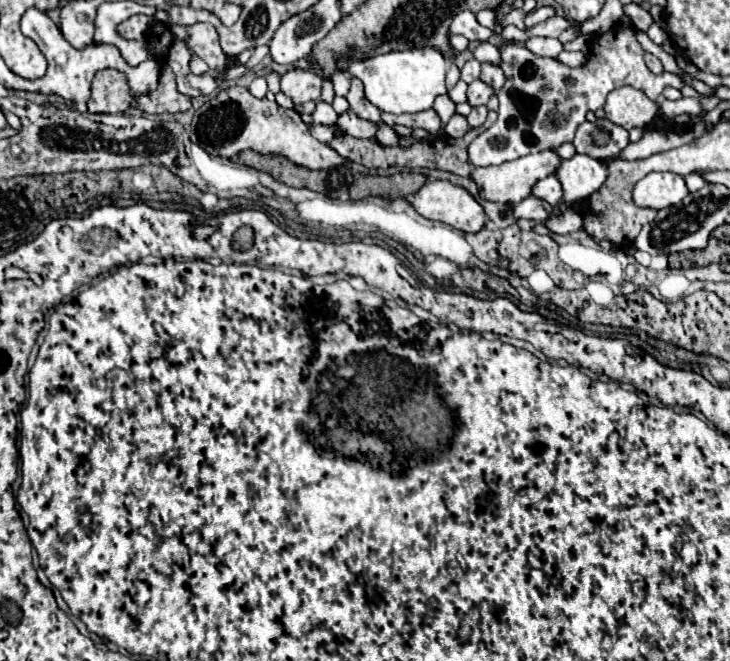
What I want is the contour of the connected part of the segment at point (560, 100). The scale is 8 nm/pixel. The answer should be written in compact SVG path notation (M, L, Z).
M626 14L614 28L596 36L592 44L598 44L598 54L592 54L588 62L578 68L568 68L556 58L536 58L536 54L528 54L526 46L520 44L504 44L500 54L506 84L496 94L500 100L498 120L470 144L470 162L474 166L500 164L532 152L556 148L564 142L572 142L572 138L576 152L592 158L612 158L630 142L628 130L612 124L610 120L596 120L594 124L584 122L586 112L602 108L606 96L614 88L626 84L642 90L652 100L656 100L666 86L674 86L678 90L684 86L676 74L664 72L656 76L648 70L644 64L644 50L636 40L636 28Z

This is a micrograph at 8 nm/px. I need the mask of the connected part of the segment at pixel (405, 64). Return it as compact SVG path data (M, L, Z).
M414 48L404 52L388 52L370 60L340 60L340 68L360 78L366 88L366 98L380 110L392 114L414 114L430 110L434 98L446 94L446 58L436 48Z

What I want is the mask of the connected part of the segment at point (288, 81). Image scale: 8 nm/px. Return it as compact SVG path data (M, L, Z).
M294 68L280 78L282 92L292 98L294 104L304 104L308 100L318 100L322 92L322 78L312 70Z

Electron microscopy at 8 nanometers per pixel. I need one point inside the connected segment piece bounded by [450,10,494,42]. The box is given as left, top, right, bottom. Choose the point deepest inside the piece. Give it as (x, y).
(465, 23)

